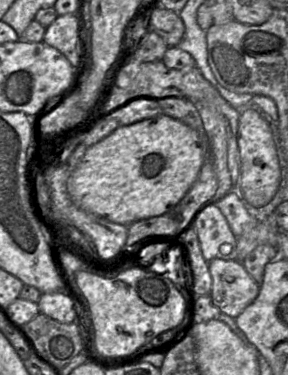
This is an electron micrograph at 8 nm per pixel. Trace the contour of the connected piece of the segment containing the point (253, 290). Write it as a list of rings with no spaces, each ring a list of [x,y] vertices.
[[[213,259],[208,262],[212,278],[210,296],[221,313],[238,317],[258,296],[257,284],[237,260]]]

